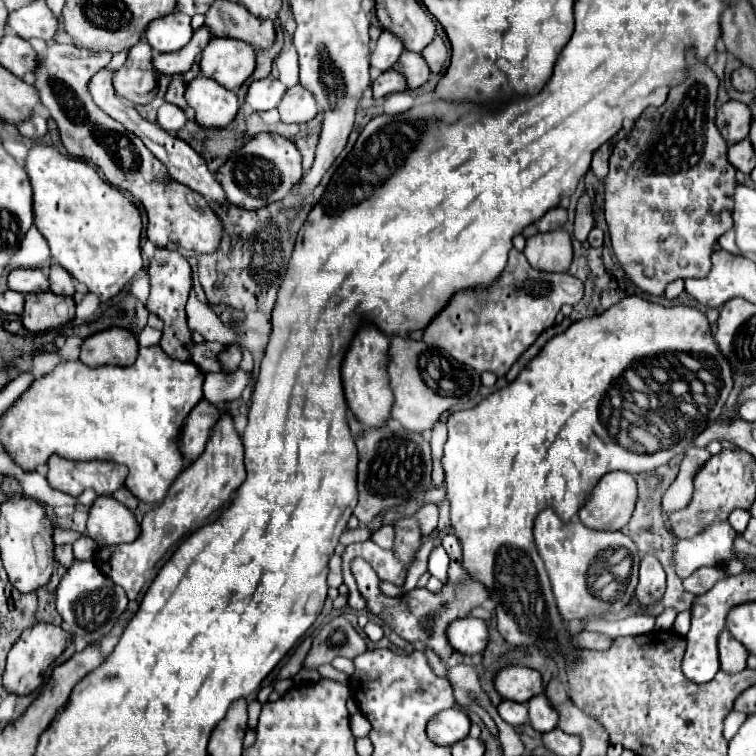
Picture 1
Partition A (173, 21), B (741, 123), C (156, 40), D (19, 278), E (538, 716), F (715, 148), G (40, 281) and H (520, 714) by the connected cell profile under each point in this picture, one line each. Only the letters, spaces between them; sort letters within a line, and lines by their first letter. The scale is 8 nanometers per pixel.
A C
B
D G
E
F
H

